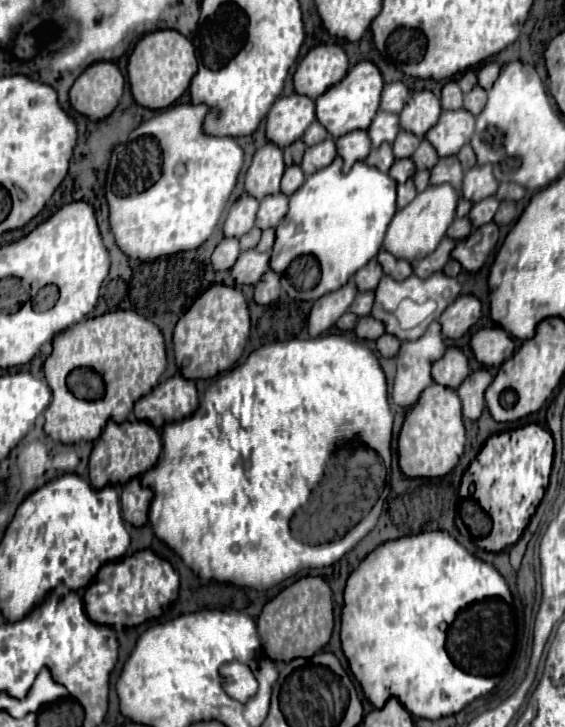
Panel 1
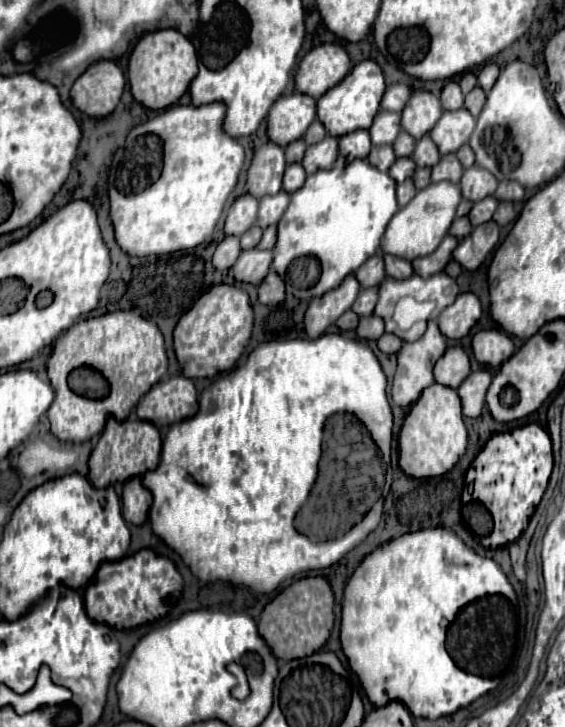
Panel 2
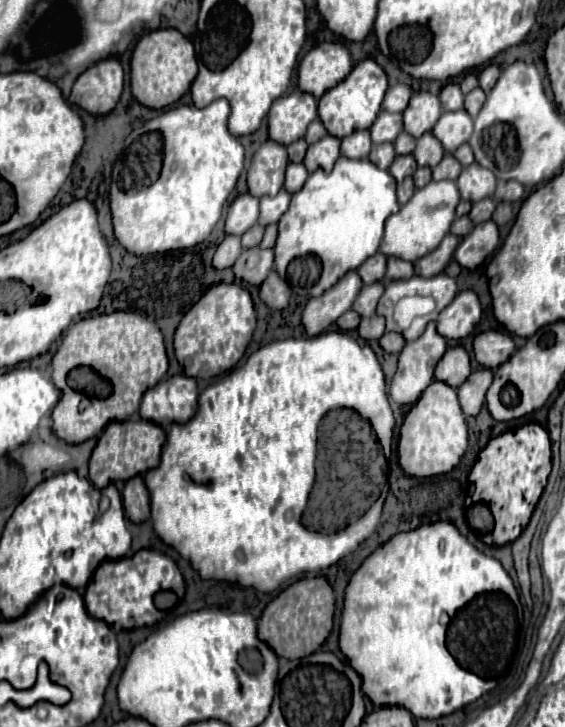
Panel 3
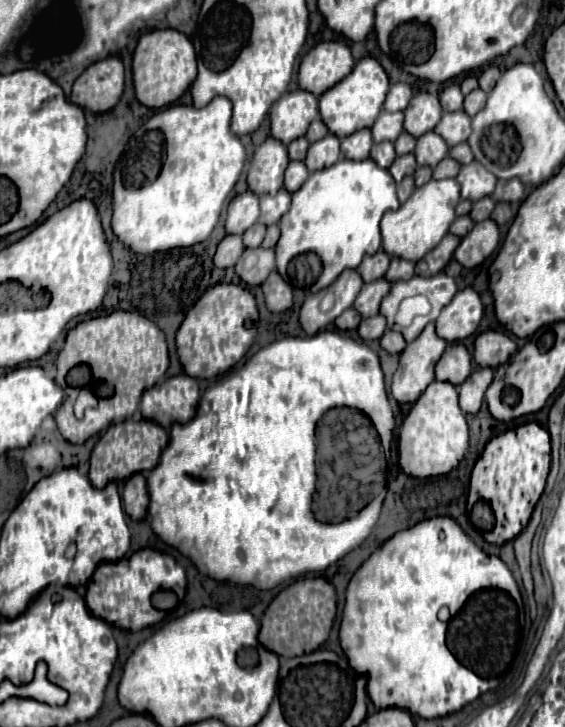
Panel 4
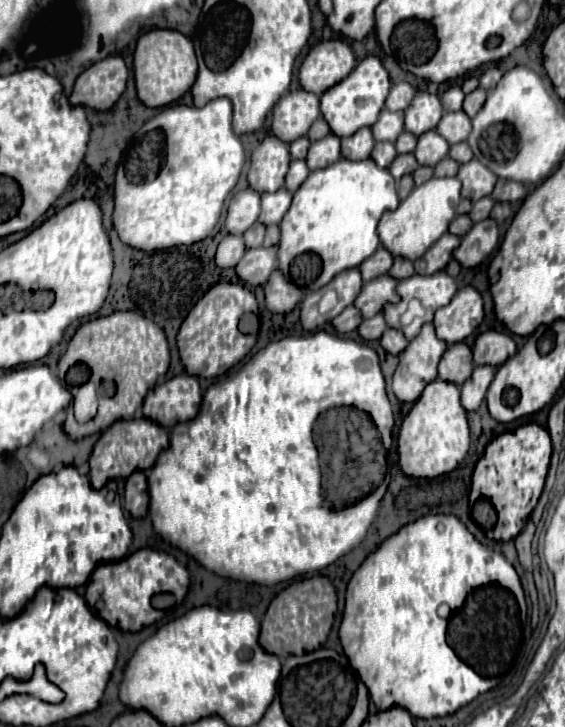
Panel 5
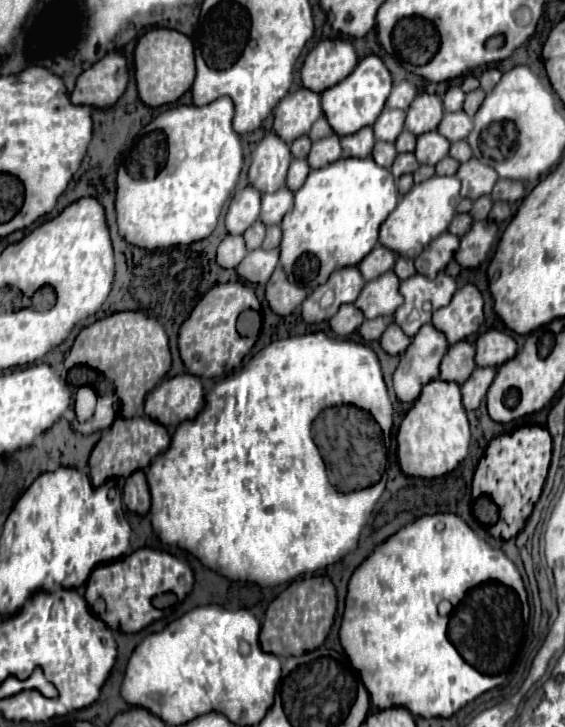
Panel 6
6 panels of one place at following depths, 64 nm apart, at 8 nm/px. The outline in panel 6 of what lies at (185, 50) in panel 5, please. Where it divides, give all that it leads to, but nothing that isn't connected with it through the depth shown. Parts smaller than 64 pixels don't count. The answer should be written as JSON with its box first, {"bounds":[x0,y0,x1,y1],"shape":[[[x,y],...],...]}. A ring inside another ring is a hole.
{"bounds":[134,28,196,108],"shape":[[[154,28],[146,32],[134,50],[134,66],[136,66],[136,86],[140,100],[152,108],[176,102],[194,82],[196,64],[194,64],[194,48],[188,36],[168,28]]]}

